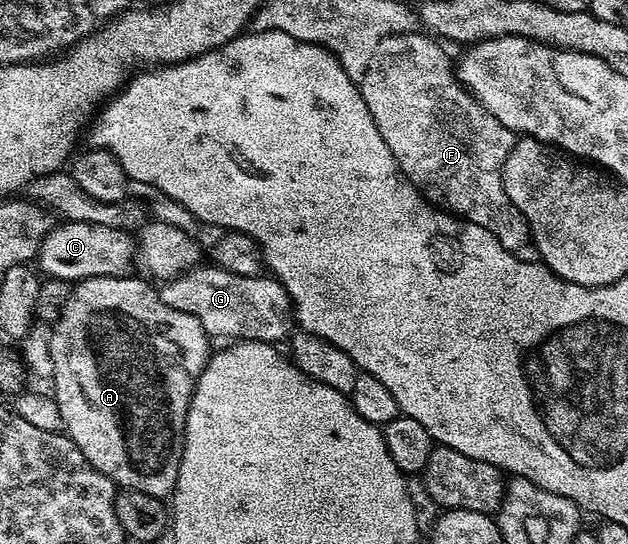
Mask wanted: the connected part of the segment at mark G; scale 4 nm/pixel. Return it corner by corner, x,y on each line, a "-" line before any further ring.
198,265
173,279
164,280
159,290
166,305
191,313
210,337
222,335
225,341
254,339
277,345
280,339
281,342
288,340
295,327
293,303
287,289
283,289
279,280
264,274
239,277
221,267

